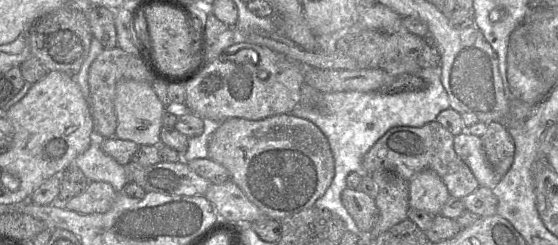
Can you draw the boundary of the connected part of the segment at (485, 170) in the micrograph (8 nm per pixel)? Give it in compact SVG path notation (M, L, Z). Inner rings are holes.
M466 131L454 137L454 150L470 168L480 187L493 189L500 180L487 162L481 138Z

